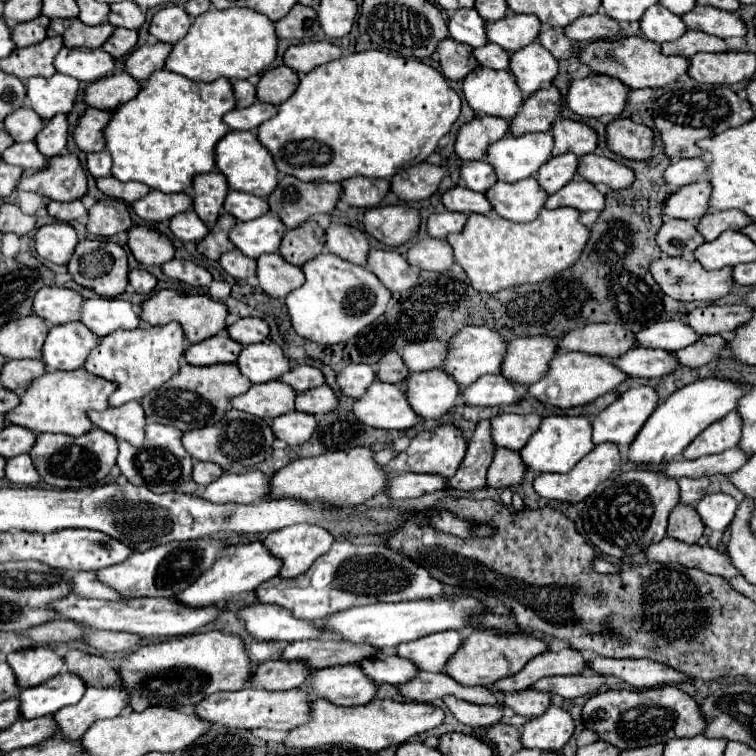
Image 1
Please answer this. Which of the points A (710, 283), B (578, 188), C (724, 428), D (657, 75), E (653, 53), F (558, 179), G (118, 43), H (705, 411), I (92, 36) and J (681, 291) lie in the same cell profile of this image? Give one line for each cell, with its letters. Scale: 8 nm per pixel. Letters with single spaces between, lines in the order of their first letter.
A J
B
C
D E
F
G
H
I

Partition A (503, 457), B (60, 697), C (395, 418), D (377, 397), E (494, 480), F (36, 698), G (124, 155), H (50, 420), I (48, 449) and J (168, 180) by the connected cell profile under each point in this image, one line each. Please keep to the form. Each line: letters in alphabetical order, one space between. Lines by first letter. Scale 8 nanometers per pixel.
A E
B F
C D
G J
H
I

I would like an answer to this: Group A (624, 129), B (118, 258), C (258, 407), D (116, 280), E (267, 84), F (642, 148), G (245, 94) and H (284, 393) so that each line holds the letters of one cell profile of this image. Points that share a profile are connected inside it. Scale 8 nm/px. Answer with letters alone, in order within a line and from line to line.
A F
B D
C H
E
G

